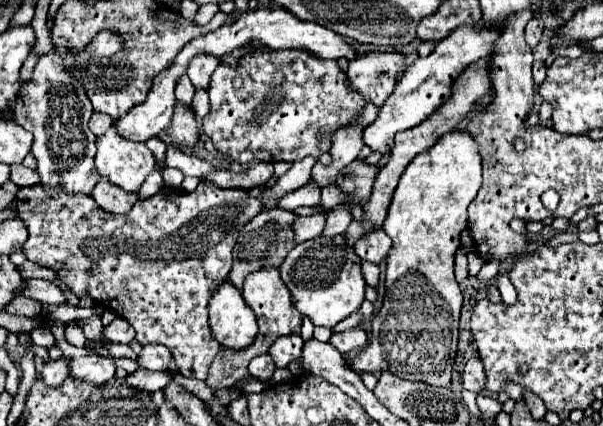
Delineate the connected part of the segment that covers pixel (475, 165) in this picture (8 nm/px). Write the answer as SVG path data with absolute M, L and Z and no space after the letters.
M454 130L454 132L444 134L442 138L438 138L438 142L430 150L420 152L406 166L404 174L400 176L398 188L394 192L392 206L388 210L388 218L382 226L384 232L392 238L392 250L386 258L386 296L384 296L384 304L382 304L382 310L372 320L372 336L374 338L370 340L370 346L366 346L366 350L362 350L360 356L356 356L348 362L350 370L360 374L360 372L376 372L376 370L390 368L390 372L394 372L394 374L398 374L400 378L406 378L406 380L422 380L422 382L432 384L432 386L448 386L450 384L452 362L456 358L456 344L458 344L458 320L460 320L460 308L462 308L462 290L460 290L460 286L454 278L454 252L458 250L458 234L466 228L466 220L468 220L466 208L476 198L480 186L482 186L482 162L480 162L480 154L478 154L478 142L474 140L474 136L470 136L468 130Z

